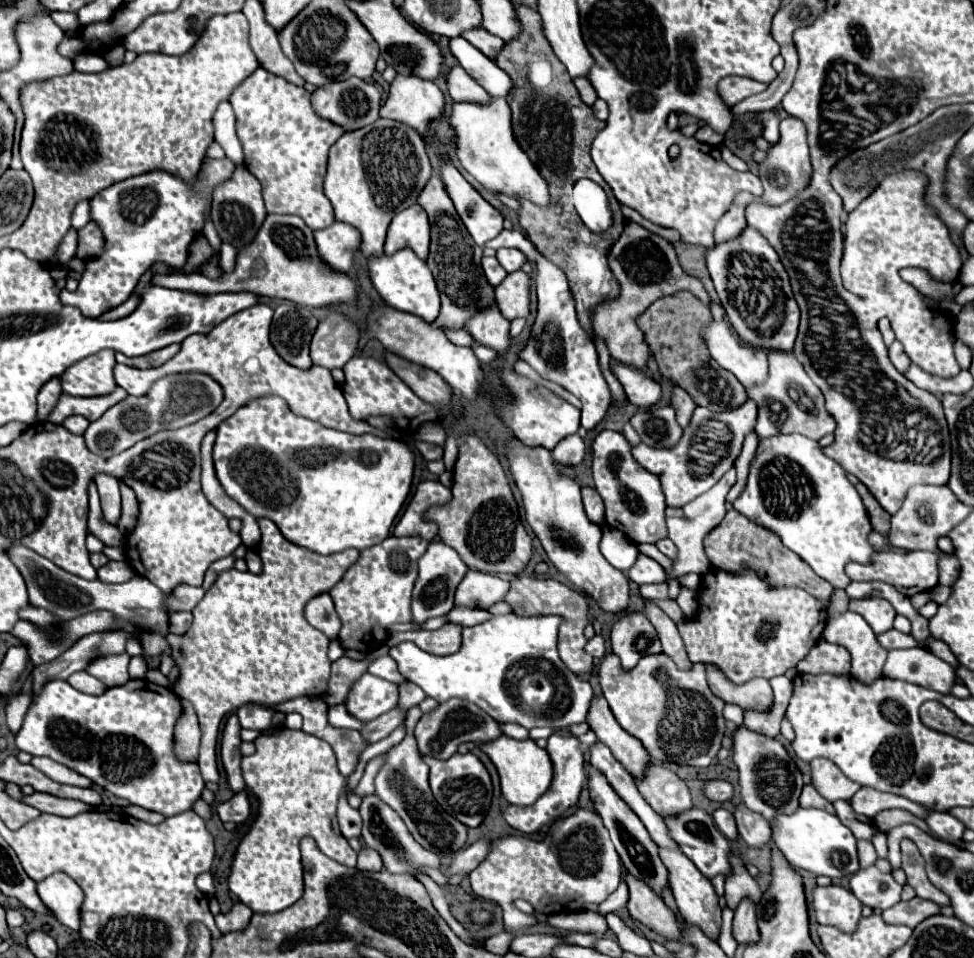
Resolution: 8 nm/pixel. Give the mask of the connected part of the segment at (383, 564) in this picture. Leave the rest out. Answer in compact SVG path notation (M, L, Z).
M389 535L379 545L361 551L359 559L329 591L343 623L339 631L339 643L343 649L371 653L387 641L389 625L411 621L411 591L417 579L417 561L427 551L427 545L429 543L421 537Z

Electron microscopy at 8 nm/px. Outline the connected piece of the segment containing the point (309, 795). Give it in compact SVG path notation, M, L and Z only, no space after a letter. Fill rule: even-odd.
M279 727L271 735L261 735L255 745L257 751L241 759L241 769L245 771L247 791L259 801L259 813L235 851L229 889L255 913L277 913L291 907L303 895L299 851L303 837L315 839L327 857L347 867L355 867L357 853L349 847L337 825L337 799L345 777L335 767L331 747L327 749L327 743L305 731L287 727Z

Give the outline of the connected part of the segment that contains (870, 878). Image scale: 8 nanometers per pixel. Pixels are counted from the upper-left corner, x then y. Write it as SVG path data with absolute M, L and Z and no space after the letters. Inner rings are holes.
M875 865L859 869L849 881L851 893L871 909L889 909L901 901L901 885L891 873L879 871Z

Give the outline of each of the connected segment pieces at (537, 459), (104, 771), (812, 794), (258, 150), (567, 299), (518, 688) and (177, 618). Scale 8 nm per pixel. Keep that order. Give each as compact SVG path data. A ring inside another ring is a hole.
M517 439L509 445L509 467L523 495L527 521L557 571L563 573L575 589L595 599L601 609L609 613L627 611L629 579L601 555L601 527L587 519L581 505L581 487L567 475L561 475L559 467L553 463L551 451L543 447L525 447Z
M53 679L47 681L37 695L33 695L33 701L25 713L21 731L15 741L21 751L29 755L49 757L85 775L115 797L171 817L191 809L205 787L197 763L179 763L173 755L173 727L179 717L181 703L177 695L167 687L155 685L147 679L131 679L121 687L109 687L103 695L87 695L73 689L67 681Z
M805 785L805 787L803 787L801 805L803 805L803 807L817 807L817 809L823 809L823 811L827 811L827 813L835 813L833 805L831 805L827 799L823 799L823 797L815 791L813 785Z
M257 69L251 77L247 77L233 89L229 103L233 105L237 115L237 135L245 151L245 167L259 179L263 187L267 213L299 215L311 229L323 229L335 223L333 207L323 193L323 177L327 169L329 147L343 135L343 129L315 115L309 97L311 95L303 87L295 87L285 79L271 75L269 71Z
M501 231L495 239L487 243L487 247L501 249L501 247L515 247L525 253L529 263L535 263L535 291L537 291L537 317L531 327L531 337L523 351L519 353L521 359L525 359L533 369L539 371L541 377L555 381L563 385L567 391L571 391L575 397L581 399L581 425L591 431L607 413L607 407L611 405L611 393L607 387L607 381L599 367L599 357L595 343L591 335L579 325L575 315L575 301L567 285L565 273L555 267L549 259L545 259L529 239L521 231Z
M513 613L491 617L489 621L465 627L463 629L463 643L461 649L455 655L437 657L427 651L421 651L415 643L401 643L397 647L389 649L389 655L397 661L399 673L419 685L429 697L435 701L447 701L451 697L467 699L475 705L479 705L487 715L491 715L499 723L519 723L527 729L533 727L551 727L551 729L565 729L573 723L581 723L587 719L589 703L593 697L593 689L589 683L579 681L557 653L557 629L559 629L559 617L547 615L547 617L517 617Z
M185 611L171 613L171 617L169 617L169 633L183 635L191 627L191 619L193 619L193 615L185 613Z

